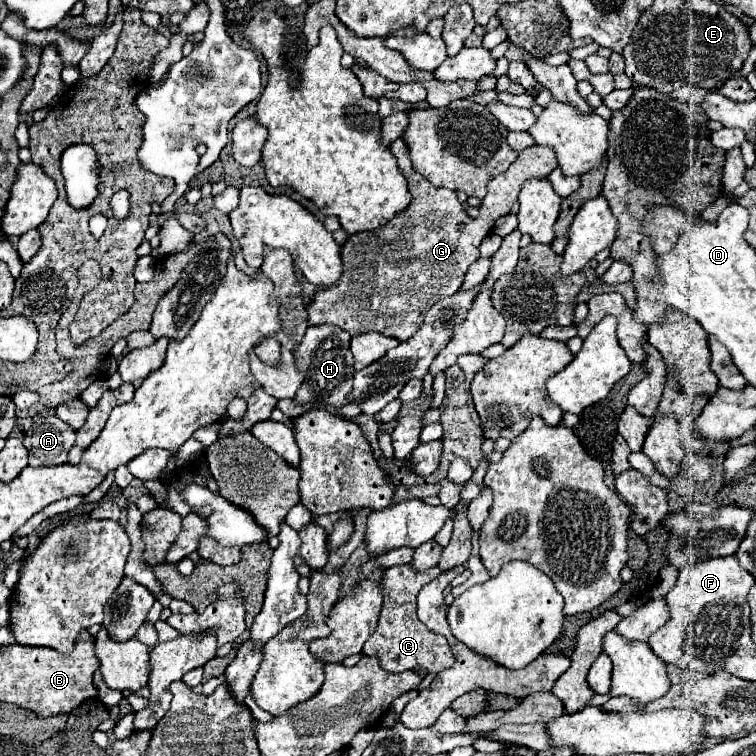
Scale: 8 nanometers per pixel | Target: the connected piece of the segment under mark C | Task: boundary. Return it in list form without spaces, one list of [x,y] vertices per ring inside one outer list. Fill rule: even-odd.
[[[409,564],[391,566],[385,570],[385,576],[383,576],[385,600],[383,600],[383,608],[381,608],[381,616],[379,616],[379,626],[375,630],[375,636],[371,636],[371,640],[365,642],[363,654],[377,656],[381,666],[387,672],[421,670],[421,672],[439,674],[441,670],[449,668],[455,662],[455,656],[453,656],[445,636],[439,636],[439,634],[427,630],[427,626],[423,622],[419,622],[419,618],[415,614],[419,590],[427,582],[435,580],[439,574],[441,574],[441,570],[437,566],[423,570],[423,572],[415,572]]]

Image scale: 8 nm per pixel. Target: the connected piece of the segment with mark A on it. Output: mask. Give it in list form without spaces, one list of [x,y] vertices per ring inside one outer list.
[[[37,416],[33,418],[33,426],[25,432],[23,444],[29,452],[29,466],[65,464],[75,444],[75,430],[57,416]]]

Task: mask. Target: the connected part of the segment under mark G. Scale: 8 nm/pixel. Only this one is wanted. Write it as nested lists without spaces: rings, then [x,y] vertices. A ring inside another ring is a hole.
[[[403,138],[391,144],[391,152],[409,180],[413,200],[389,224],[373,232],[349,236],[341,248],[345,266],[341,282],[337,286],[319,288],[315,300],[307,306],[311,326],[335,324],[351,336],[381,332],[399,342],[409,340],[423,324],[425,312],[437,300],[451,296],[461,288],[469,266],[479,258],[479,244],[493,230],[495,220],[511,212],[511,206],[521,192],[521,184],[531,178],[547,178],[549,172],[557,168],[553,148],[539,144],[525,148],[503,174],[488,183],[479,216],[471,218],[457,200],[457,192],[435,188],[415,172]]]

